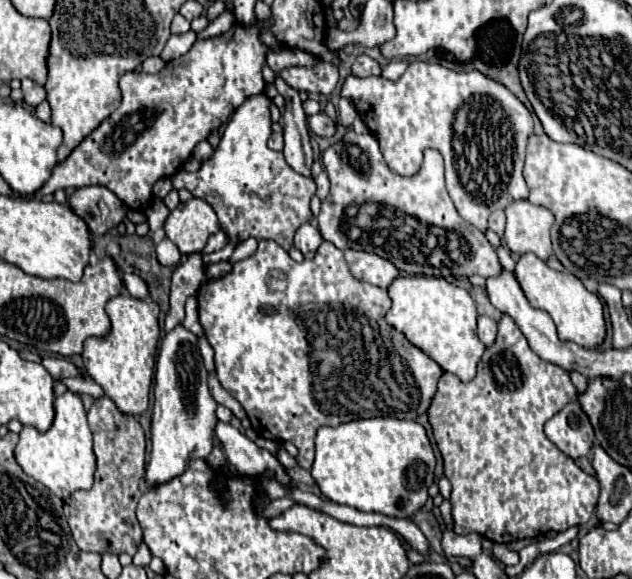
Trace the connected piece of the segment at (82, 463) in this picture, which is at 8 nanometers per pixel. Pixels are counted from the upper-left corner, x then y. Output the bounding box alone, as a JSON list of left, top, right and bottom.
[16,392,96,500]

